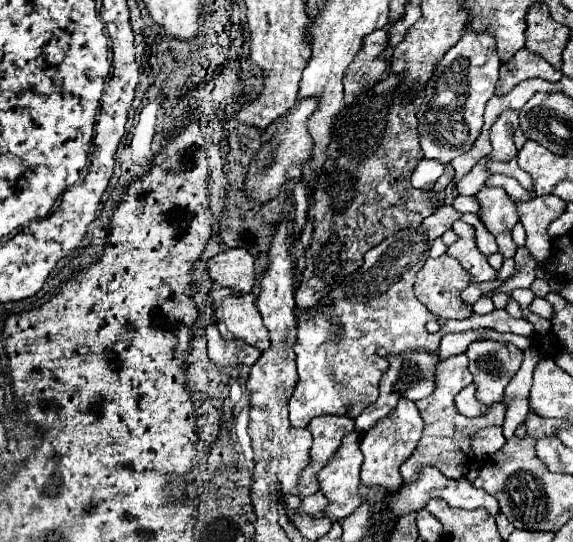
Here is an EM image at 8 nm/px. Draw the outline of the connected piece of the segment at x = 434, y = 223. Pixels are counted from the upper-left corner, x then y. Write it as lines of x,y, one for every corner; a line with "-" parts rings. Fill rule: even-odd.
440,206
432,216
428,216
420,228
416,230
402,230
396,232
394,236
388,236
386,240
382,240
382,244
378,244
376,248
368,250
364,256
364,264
358,268
358,272
350,274
346,278
346,282
338,284
336,288
332,288
316,306
316,316
308,316
308,310
300,312
298,318
298,342
296,342
296,366
298,366
298,384
296,390
290,398
290,424
294,426
308,426
308,422
316,416
322,414
336,414
336,416
350,416
356,418
362,414
362,410
366,406
370,406
372,402
376,402
378,398
378,384
382,374
388,370
388,360
384,356
380,356
380,350
386,350
388,354
402,354
402,352
420,352
420,350
428,350
434,352
438,350
440,338
444,336
444,332
466,332
466,330
476,330
476,328
494,328
498,332
512,332
512,334
520,334
520,336
532,336
534,334
534,326
522,318
512,318
506,310
494,310
486,316
478,316
472,314
466,320
440,320
430,316
430,312
426,312
424,304
414,296
414,280
418,270
422,268
424,260
428,258
428,250
434,238
442,236
448,228
452,228
452,224
460,218
462,214
456,212
452,206
-
428,320
436,320
440,324
440,330
430,334
426,330
426,322

